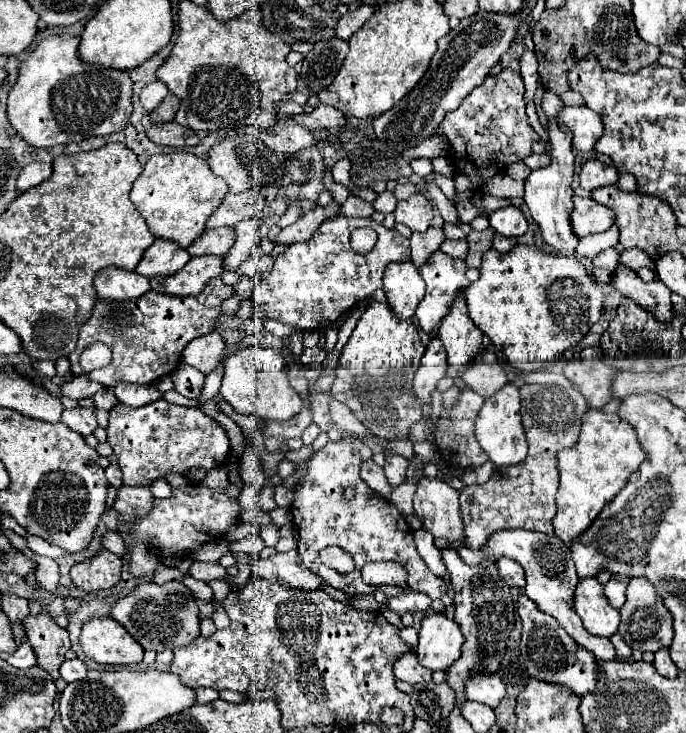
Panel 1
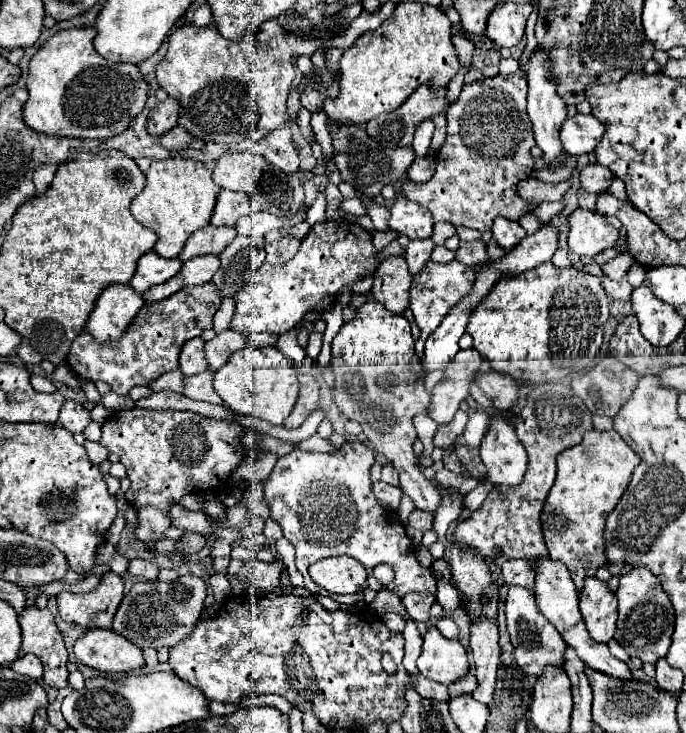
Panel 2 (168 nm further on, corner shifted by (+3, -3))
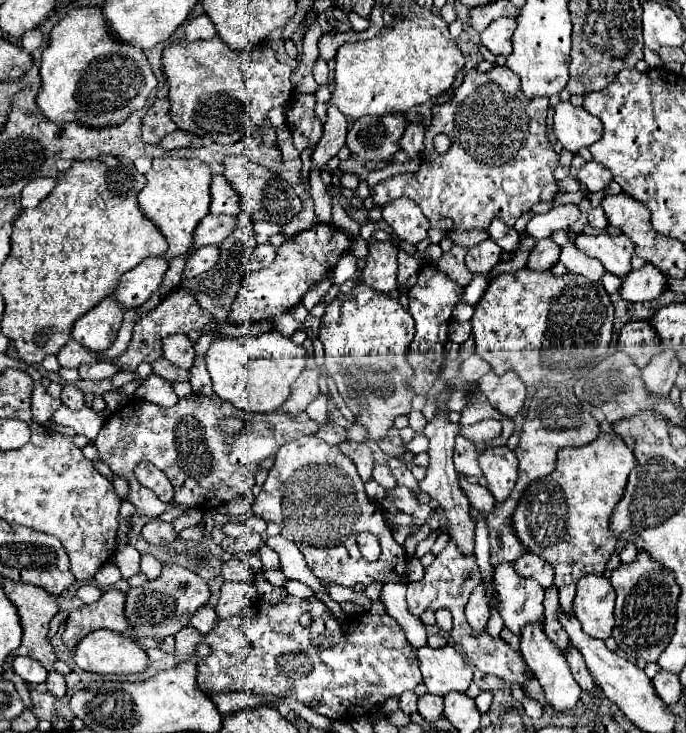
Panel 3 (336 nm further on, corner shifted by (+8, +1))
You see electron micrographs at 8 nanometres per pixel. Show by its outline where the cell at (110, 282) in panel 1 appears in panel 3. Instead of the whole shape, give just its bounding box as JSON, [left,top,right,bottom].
[71,296,125,352]

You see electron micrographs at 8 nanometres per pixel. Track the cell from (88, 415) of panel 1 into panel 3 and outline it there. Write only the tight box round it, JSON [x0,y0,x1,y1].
[61,384,85,410]

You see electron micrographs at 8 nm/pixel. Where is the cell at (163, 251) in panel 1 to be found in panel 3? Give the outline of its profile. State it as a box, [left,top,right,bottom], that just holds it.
[113,258,167,310]

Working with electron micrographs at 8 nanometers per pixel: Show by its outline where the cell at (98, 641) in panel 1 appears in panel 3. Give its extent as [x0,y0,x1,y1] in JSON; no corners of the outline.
[73,630,149,674]

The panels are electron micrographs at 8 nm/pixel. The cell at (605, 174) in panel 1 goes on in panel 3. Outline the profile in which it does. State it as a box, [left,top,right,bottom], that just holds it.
[579,160,613,192]

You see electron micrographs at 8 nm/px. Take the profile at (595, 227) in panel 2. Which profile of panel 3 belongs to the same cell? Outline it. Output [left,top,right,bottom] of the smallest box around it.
[575,234,633,276]

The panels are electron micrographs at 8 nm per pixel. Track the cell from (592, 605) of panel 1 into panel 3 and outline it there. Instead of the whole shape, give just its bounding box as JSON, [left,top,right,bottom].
[573,576,615,640]

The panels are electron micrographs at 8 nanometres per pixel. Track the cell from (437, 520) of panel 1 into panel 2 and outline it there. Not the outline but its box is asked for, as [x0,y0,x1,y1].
[332,300,440,514]

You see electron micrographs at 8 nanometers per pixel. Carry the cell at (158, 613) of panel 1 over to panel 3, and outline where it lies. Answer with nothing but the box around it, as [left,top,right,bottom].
[125,564,211,640]

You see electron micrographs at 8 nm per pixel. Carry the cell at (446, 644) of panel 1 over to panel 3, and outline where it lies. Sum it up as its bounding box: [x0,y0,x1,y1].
[417,646,473,696]

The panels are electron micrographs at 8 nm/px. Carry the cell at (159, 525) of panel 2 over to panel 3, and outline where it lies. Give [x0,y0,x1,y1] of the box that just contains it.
[143,518,177,546]

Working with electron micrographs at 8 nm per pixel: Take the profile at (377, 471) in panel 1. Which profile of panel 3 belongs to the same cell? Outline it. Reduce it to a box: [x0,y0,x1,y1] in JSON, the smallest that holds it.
[389,486,431,520]

